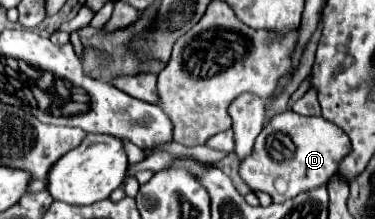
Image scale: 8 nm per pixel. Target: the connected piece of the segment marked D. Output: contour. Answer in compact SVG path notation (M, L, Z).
M285 110L273 116L263 128L255 142L253 156L241 162L239 174L251 190L263 190L271 194L273 202L285 202L299 192L325 184L349 152L351 142L347 134L333 122L327 122L323 116L301 116L293 110Z

